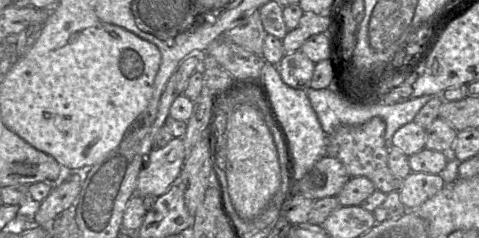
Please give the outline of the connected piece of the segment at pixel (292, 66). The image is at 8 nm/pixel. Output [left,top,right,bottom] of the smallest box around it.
[277,50,315,90]

